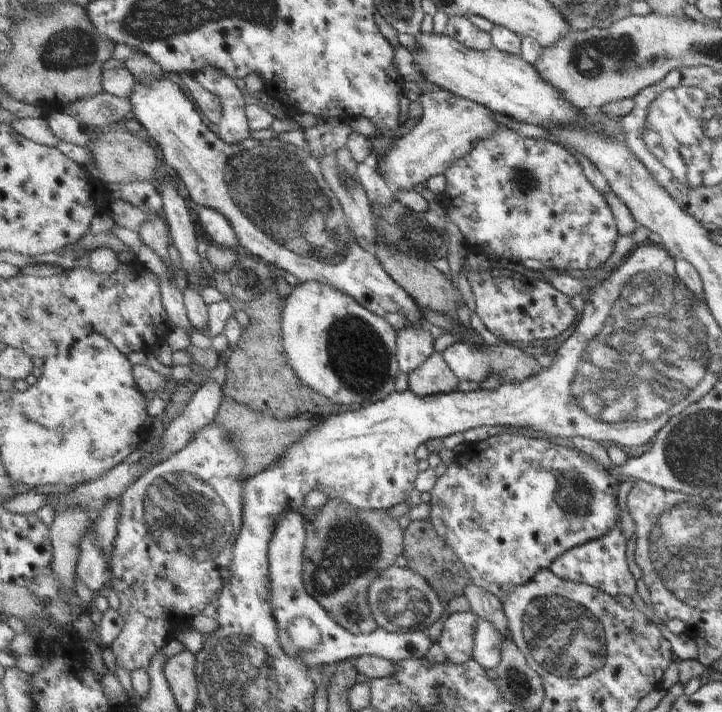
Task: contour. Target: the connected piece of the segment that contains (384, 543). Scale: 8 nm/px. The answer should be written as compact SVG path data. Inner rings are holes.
M329 498L328 501L313 514L306 518L307 542L304 550L305 560L303 568L303 582L307 592L315 597L315 600L329 612L345 630L355 636L371 634L379 629L369 601L371 584L391 566L395 566L395 560L404 554L404 529L399 527L397 518L391 518L388 510L355 510L345 500ZM349 608L357 608L359 624L353 624L349 620Z

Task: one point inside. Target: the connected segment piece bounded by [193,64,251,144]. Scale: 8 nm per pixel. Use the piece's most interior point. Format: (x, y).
(234, 128)

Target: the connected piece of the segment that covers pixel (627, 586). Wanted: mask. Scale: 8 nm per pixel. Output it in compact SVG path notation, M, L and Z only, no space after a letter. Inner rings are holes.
M615 518L615 526L601 538L585 542L575 546L555 558L549 566L550 571L565 581L573 581L579 584L595 587L604 591L613 598L617 595L625 595L631 598L635 595L635 579L632 579L625 558L625 537L621 533L621 519Z

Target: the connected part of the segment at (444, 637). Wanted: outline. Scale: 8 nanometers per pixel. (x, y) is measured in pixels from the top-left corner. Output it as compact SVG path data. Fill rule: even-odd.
M473 610L446 615L438 642L447 656L444 661L451 664L465 664L473 659L475 634L477 634L477 616Z

